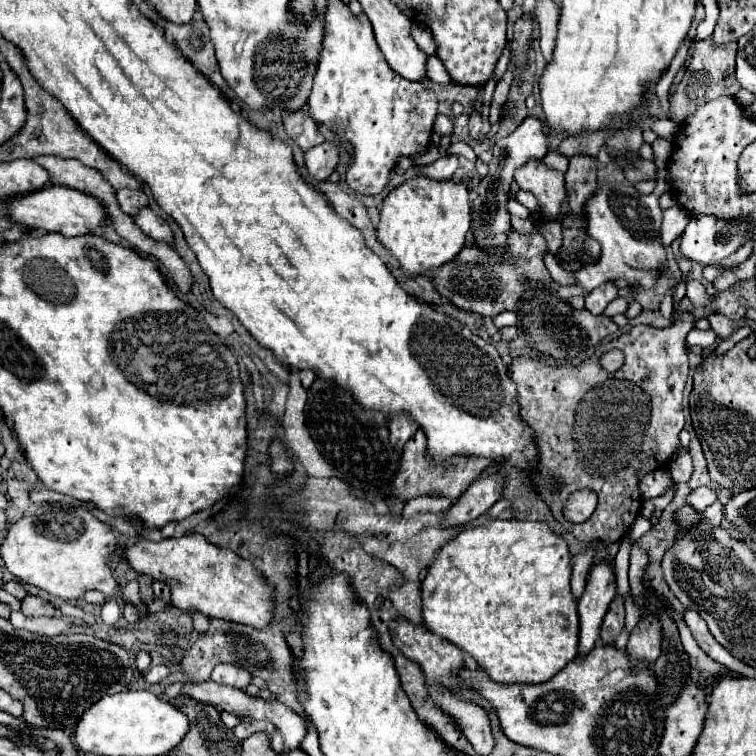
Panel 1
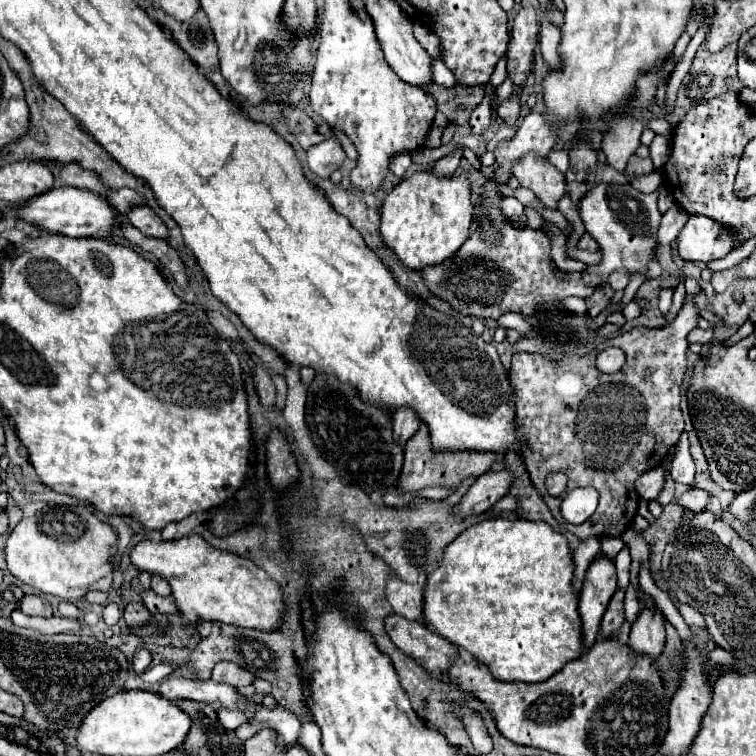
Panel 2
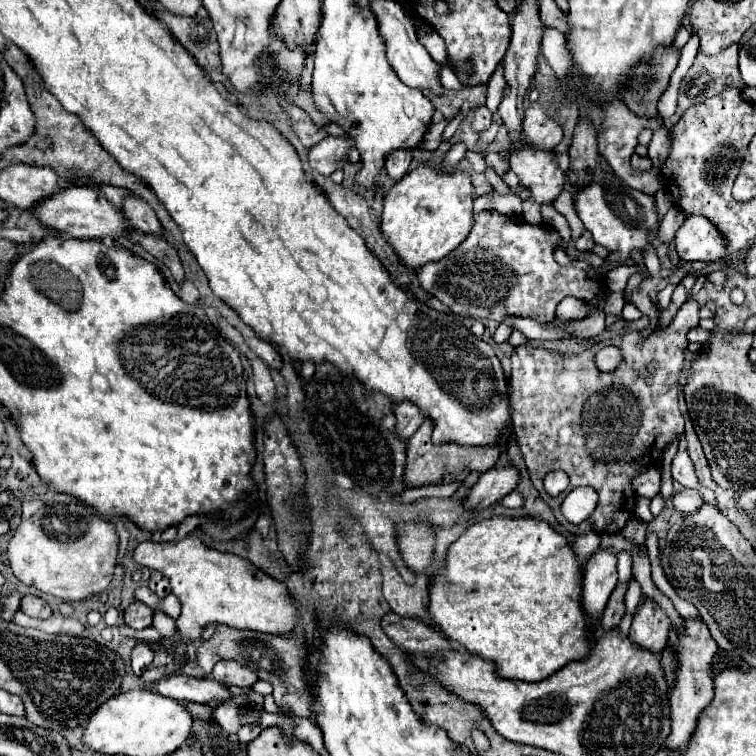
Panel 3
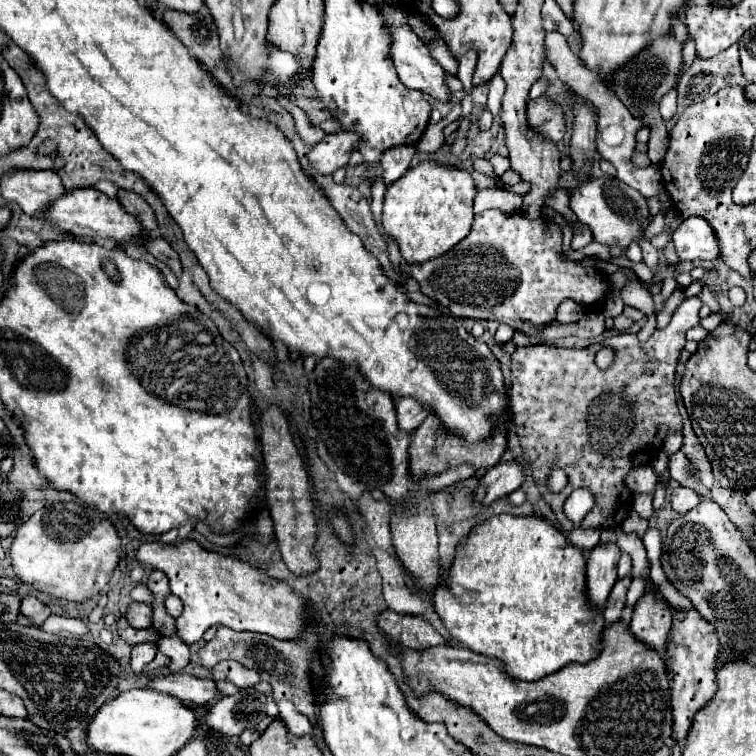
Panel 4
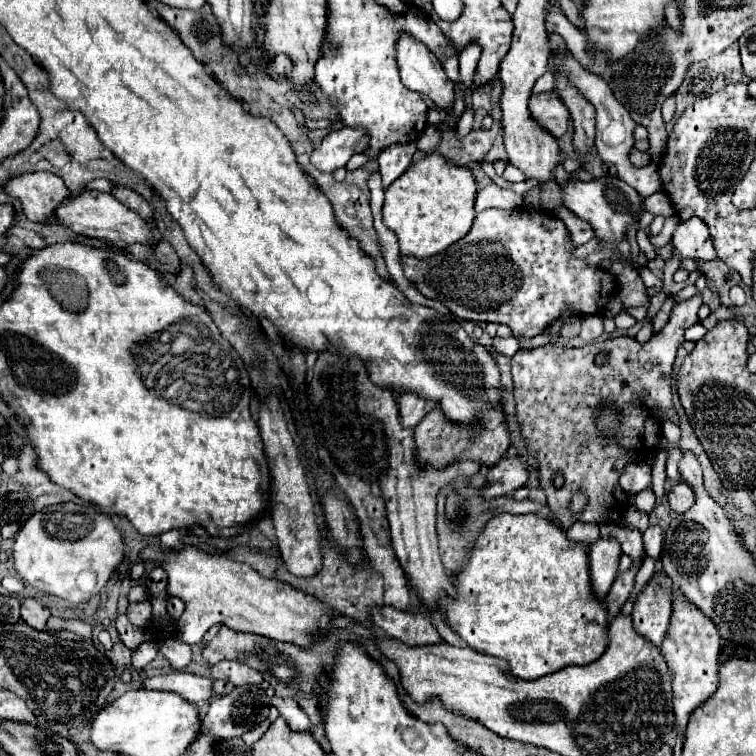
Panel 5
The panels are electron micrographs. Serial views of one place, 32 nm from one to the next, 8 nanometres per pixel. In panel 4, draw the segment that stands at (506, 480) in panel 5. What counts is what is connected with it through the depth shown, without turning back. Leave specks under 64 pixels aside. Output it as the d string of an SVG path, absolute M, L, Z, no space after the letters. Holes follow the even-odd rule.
M498 462L496 466L492 466L486 476L482 478L482 484L476 490L476 502L482 500L482 504L490 504L496 498L508 496L512 494L516 488L522 486L526 474L524 468L516 462Z

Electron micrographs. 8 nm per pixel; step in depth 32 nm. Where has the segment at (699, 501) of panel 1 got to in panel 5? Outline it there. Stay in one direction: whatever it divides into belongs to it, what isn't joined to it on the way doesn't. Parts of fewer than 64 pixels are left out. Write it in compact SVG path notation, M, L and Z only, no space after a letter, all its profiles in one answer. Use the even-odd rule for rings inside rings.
M676 484L668 490L666 498L668 498L668 504L672 506L672 510L684 512L684 508L688 508L688 504L692 504L692 490L686 484Z

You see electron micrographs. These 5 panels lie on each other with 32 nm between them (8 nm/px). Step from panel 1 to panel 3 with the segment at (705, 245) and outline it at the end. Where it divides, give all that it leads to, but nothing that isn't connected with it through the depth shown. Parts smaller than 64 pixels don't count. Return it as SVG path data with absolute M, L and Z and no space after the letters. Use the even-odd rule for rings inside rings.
M690 216L674 236L676 252L684 262L716 262L724 256L724 240L704 216Z

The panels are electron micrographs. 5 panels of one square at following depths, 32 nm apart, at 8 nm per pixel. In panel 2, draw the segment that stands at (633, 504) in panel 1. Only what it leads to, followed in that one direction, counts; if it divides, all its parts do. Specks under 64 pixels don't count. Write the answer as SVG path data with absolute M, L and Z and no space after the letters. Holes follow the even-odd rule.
M686 302L678 312L676 320L664 328L632 328L626 334L604 340L590 354L582 358L566 358L566 360L550 360L544 354L516 352L512 356L510 384L514 388L514 404L516 404L516 432L522 442L522 456L532 478L532 484L540 492L542 500L552 510L554 518L564 526L564 518L560 514L560 504L568 492L578 486L592 486L600 494L600 502L596 512L582 526L566 524L566 530L576 534L578 538L588 536L620 536L626 526L636 516L638 494L632 488L636 476L646 472L648 468L660 466L668 454L668 450L678 442L684 430L684 418L680 412L680 388L686 372L686 350L688 350L688 332L698 326L698 308L694 302ZM606 346L618 346L626 354L626 362L614 374L604 374L596 368L596 354ZM550 472L564 472L568 476L568 488L552 498L544 490L544 478Z

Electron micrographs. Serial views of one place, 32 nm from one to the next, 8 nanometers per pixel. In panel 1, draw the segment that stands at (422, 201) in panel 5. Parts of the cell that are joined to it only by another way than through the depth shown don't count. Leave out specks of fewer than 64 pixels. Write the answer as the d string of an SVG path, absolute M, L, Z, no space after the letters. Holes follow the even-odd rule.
M414 176L396 186L384 198L378 224L378 240L400 260L408 276L446 264L460 252L470 230L472 208L466 182L432 180Z

